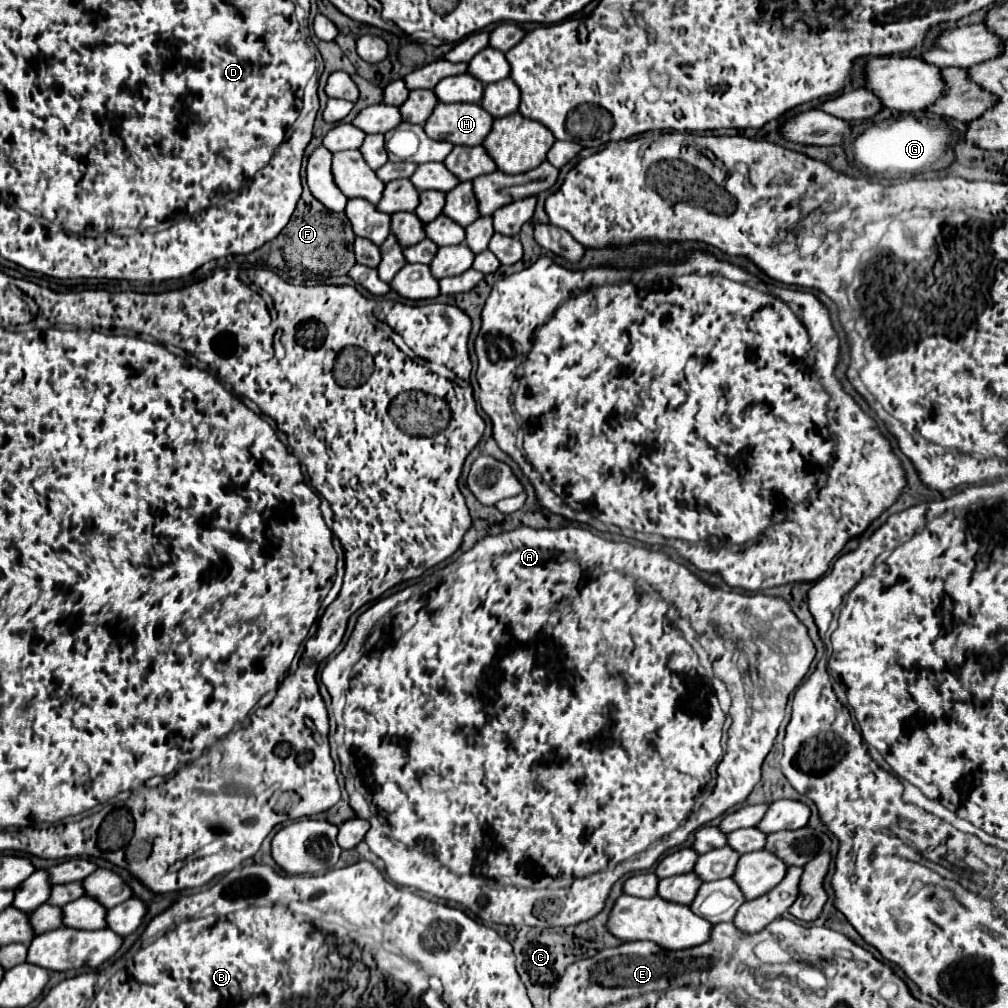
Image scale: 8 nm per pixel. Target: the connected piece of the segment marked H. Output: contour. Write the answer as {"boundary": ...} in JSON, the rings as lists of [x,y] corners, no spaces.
{"boundary":[[[437,103],[425,123],[425,133],[453,145],[481,145],[493,117],[479,103]]]}

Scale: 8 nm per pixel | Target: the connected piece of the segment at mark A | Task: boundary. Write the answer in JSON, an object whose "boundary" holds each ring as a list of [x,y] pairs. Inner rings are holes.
{"boundary":[[[517,527],[499,535],[487,535],[469,551],[465,551],[457,561],[437,571],[433,575],[433,581],[435,583],[415,583],[411,587],[405,587],[369,607],[361,615],[361,619],[357,619],[357,625],[347,645],[343,647],[345,653],[337,653],[323,667],[321,681],[331,693],[333,715],[339,717],[337,749],[343,763],[341,773],[345,775],[345,787],[351,787],[351,795],[357,793],[363,801],[363,809],[355,809],[355,815],[367,817],[367,821],[371,823],[371,829],[365,835],[369,849],[383,859],[385,871],[393,883],[415,887],[445,901],[455,901],[475,913],[483,923],[531,925],[545,929],[589,921],[593,915],[605,909],[611,887],[623,875],[649,869],[657,863],[657,859],[645,857],[645,851],[651,845],[657,845],[657,841],[661,841],[663,855],[669,847],[675,847],[667,845],[665,837],[679,829],[681,823],[683,835],[689,837],[693,831],[697,831],[697,827],[713,821],[733,805],[743,803],[761,779],[761,765],[775,743],[786,713],[787,697],[805,677],[815,657],[815,645],[807,635],[807,627],[797,619],[797,615],[793,615],[785,599],[769,595],[751,597],[709,585],[699,579],[686,563],[679,563],[665,551],[631,545],[629,541],[613,543],[592,532],[589,527]],[[627,575],[635,579],[635,597],[627,593],[623,595],[623,589],[627,587]],[[681,626],[690,626],[697,631],[699,643],[709,653],[715,677],[723,679],[733,697],[733,705],[729,709],[731,727],[727,731],[727,747],[721,745],[725,713],[721,711],[711,679],[705,675],[697,653],[683,639],[679,631]],[[697,807],[699,823],[691,825],[689,819]]]}

